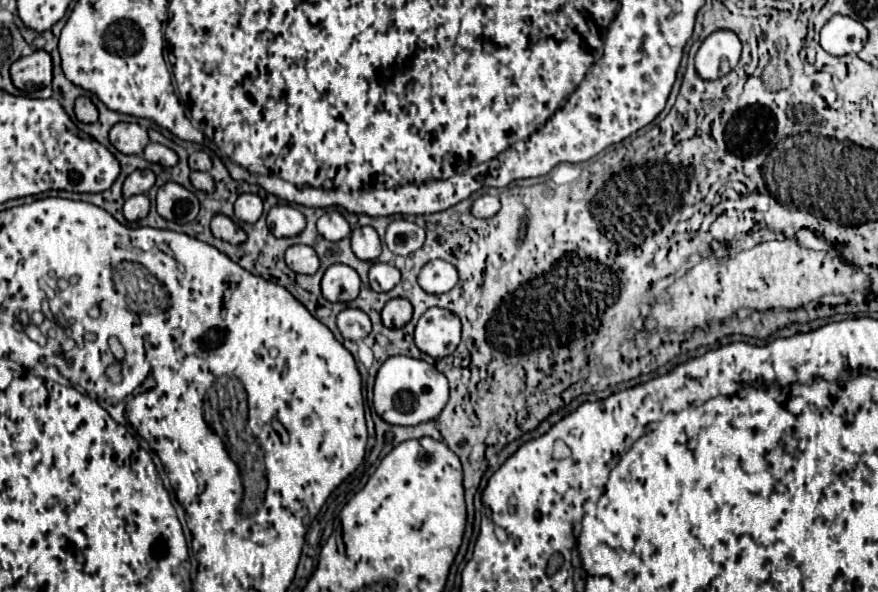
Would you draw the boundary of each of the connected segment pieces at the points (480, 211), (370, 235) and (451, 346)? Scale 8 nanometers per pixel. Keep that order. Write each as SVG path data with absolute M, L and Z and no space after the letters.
M480 195L474 203L472 203L472 215L474 217L492 217L500 211L500 199L494 195Z
M370 225L354 229L350 235L350 241L352 241L352 251L362 261L370 261L370 259L376 259L380 255L380 249L382 249L380 237L378 237L376 229Z
M430 307L416 323L416 347L430 357L442 359L456 351L460 343L460 319L440 307Z

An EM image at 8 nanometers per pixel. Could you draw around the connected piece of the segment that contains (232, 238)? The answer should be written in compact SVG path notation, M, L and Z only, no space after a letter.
M222 213L214 215L214 219L210 223L210 229L212 229L214 237L224 239L224 241L228 241L232 245L240 245L240 243L246 241L246 233L238 225L234 225L234 221L230 217L226 217Z

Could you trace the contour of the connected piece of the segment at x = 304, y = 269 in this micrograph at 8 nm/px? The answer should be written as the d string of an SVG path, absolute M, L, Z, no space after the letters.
M292 245L286 251L286 265L296 271L296 273L304 273L304 275L314 275L320 267L318 255L312 247L308 245Z

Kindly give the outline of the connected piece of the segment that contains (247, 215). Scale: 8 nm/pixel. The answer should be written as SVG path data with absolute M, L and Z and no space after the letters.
M244 193L238 197L238 201L234 203L234 215L240 221L258 221L262 215L262 199L258 195L252 193Z

